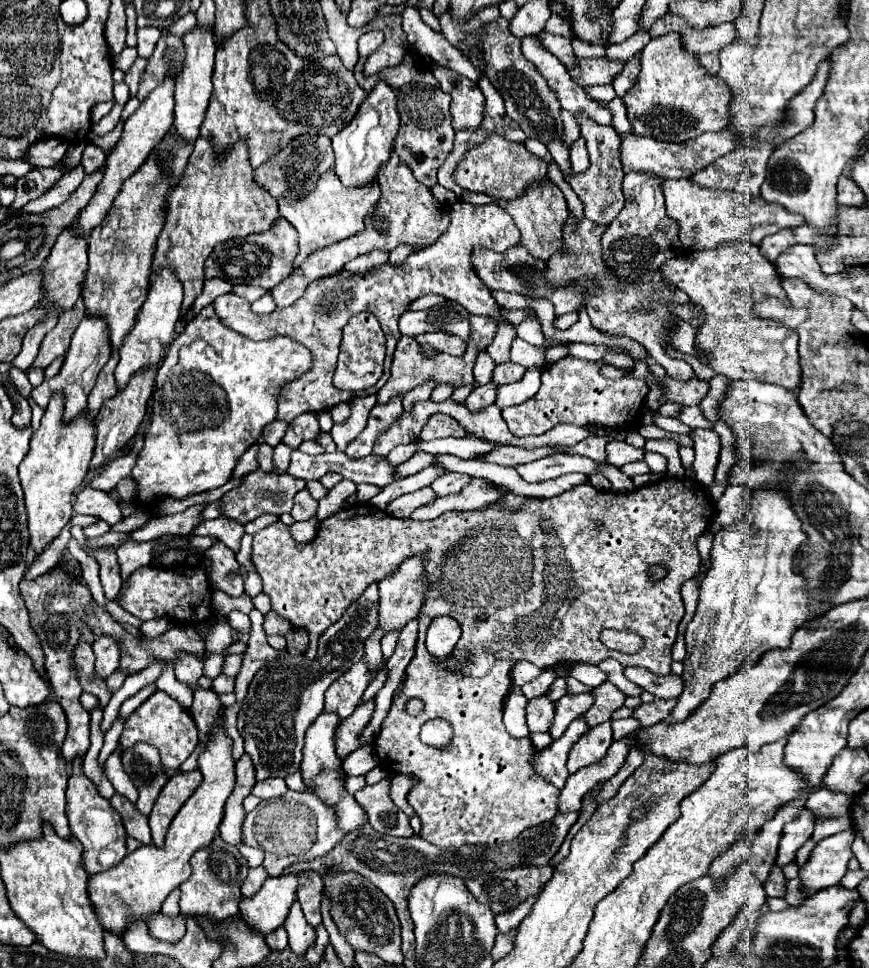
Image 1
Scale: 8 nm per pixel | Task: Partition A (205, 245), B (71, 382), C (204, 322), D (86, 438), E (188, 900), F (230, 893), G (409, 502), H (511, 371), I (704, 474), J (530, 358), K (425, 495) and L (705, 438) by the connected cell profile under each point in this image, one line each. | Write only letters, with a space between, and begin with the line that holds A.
A
B
C
D
E F
G K
H
I L
J

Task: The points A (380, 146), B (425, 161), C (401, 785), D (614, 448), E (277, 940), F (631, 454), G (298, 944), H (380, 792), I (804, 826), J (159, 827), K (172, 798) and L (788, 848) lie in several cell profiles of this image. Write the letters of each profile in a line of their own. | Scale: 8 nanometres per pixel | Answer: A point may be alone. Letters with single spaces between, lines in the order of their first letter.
A
B
C
D F
E
G
H
I L
J K

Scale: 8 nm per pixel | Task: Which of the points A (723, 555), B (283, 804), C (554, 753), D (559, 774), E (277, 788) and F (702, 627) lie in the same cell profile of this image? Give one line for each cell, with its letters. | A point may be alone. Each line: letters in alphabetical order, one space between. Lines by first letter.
A F
B
C D
E

